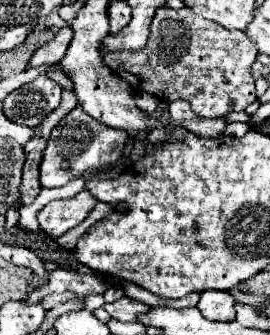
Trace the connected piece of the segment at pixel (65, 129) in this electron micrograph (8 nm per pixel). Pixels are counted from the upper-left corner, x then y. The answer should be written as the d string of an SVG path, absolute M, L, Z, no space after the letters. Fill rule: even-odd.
M76 106L72 112L68 112L50 132L48 144L42 154L40 162L40 184L44 188L56 188L56 186L66 186L66 182L82 176L90 168L106 166L122 158L122 150L126 144L128 134L110 128L92 116L88 116L80 106Z

